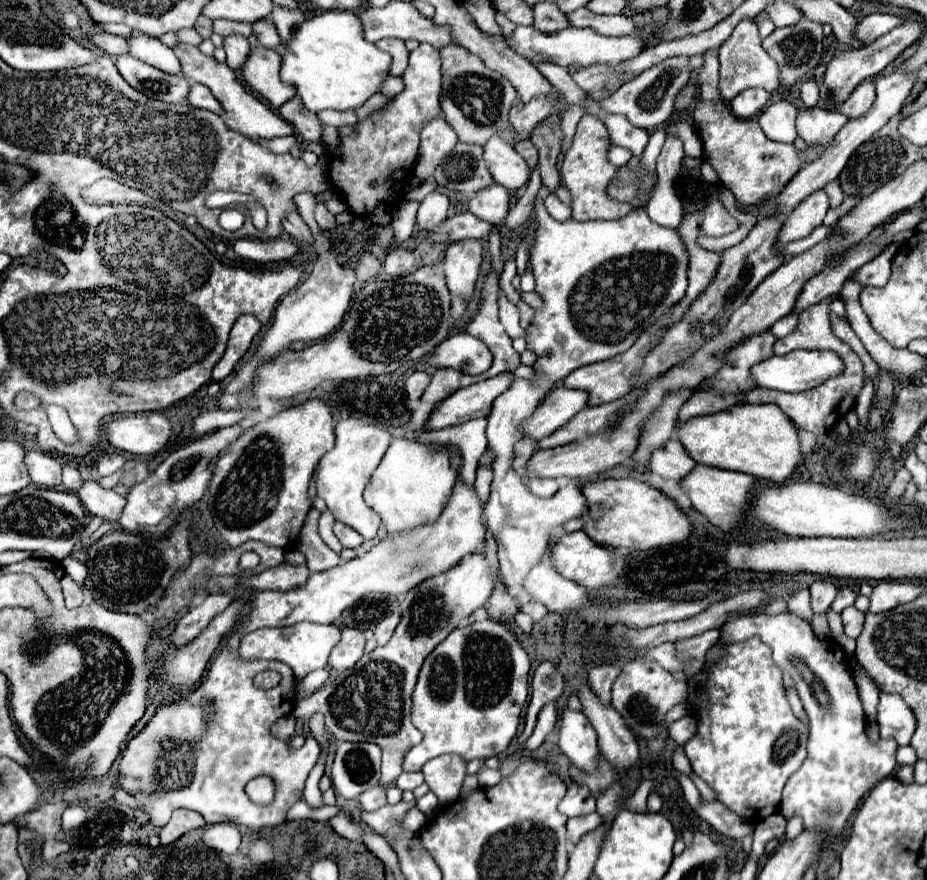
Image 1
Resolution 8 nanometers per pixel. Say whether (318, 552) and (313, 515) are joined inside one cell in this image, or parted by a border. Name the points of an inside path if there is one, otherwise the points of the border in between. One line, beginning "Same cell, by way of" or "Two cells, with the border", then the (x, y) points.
Same cell, by way of (314, 539)

